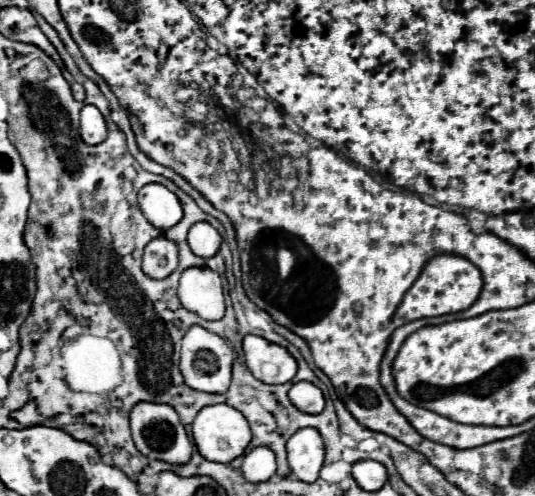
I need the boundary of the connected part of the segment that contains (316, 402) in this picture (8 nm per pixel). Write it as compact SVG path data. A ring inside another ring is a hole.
M297 382L289 390L289 400L293 406L305 414L319 414L325 408L325 398L317 386L311 382Z

